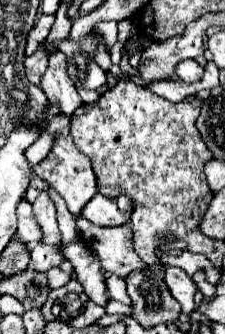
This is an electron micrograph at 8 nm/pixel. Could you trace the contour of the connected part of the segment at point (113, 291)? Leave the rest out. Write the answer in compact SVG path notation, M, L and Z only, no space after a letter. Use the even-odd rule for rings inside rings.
M111 274L111 276L107 276L105 284L107 284L107 292L109 292L111 298L115 298L115 300L119 300L119 302L123 302L123 304L131 304L131 298L127 296L125 280L123 280L123 278Z

